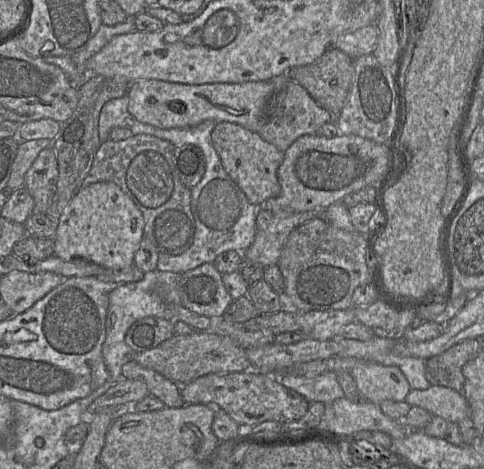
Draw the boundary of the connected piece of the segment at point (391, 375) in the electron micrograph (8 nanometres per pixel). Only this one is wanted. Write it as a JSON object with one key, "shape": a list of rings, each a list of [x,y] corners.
{"shape":[[[358,360],[350,370],[361,398],[379,405],[384,400],[404,401],[410,385],[397,366]]]}

